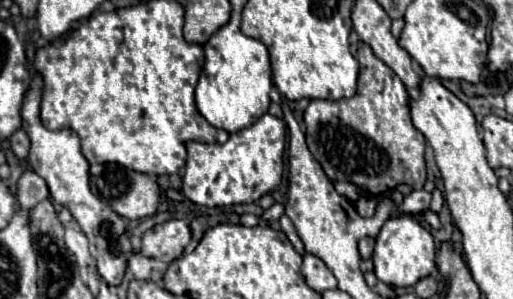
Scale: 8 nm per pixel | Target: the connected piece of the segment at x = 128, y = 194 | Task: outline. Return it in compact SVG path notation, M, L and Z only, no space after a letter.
M93 164L89 172L91 172L91 192L95 192L95 196L99 196L99 200L103 200L103 204L107 204L119 216L139 220L155 214L155 208L159 204L159 186L153 176L139 174L119 164Z

